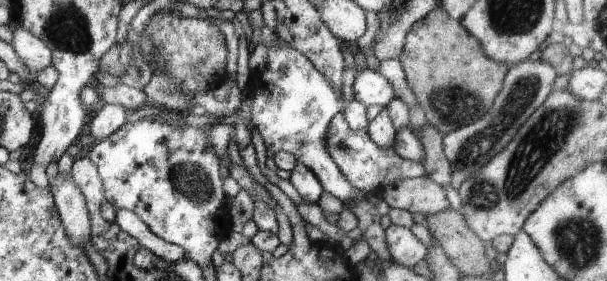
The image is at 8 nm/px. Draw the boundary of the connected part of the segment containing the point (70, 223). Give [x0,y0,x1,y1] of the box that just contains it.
[49,175,91,246]

